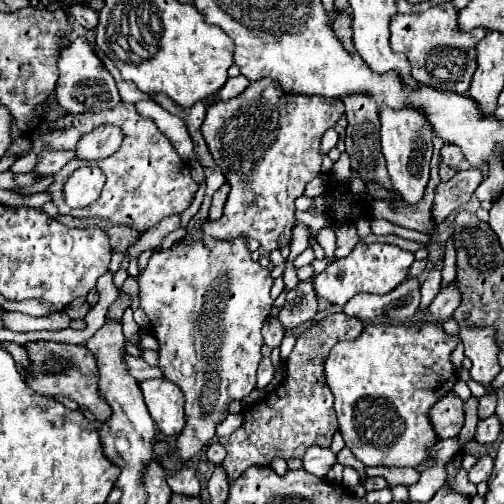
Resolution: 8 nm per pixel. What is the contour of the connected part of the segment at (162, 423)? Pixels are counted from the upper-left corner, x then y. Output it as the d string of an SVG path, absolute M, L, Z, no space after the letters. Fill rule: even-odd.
M147 379L141 385L145 405L163 435L179 435L185 427L183 393L169 379Z

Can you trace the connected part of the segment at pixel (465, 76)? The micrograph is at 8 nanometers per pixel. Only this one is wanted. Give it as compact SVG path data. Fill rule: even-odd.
M451 3L437 5L419 15L395 15L391 19L391 49L395 53L407 55L411 63L411 75L415 81L453 93L465 93L469 89L471 77L477 69L475 63L475 43L483 39L483 29L473 29L461 33L455 23L457 9ZM431 55L431 71L427 71L427 59Z

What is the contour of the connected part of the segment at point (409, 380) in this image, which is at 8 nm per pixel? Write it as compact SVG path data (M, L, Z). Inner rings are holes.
M421 321L415 325L367 325L355 341L337 343L325 361L327 385L335 395L335 411L339 419L339 431L345 445L353 455L369 465L395 465L417 467L429 459L427 449L437 443L427 411L431 405L451 391L457 381L455 369L449 361L459 337L451 337L437 323Z

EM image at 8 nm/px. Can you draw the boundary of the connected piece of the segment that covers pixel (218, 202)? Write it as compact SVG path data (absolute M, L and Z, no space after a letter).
M223 183L223 185L215 191L213 201L211 201L211 209L209 209L209 219L211 219L211 221L215 221L215 219L221 217L221 213L223 213L223 203L225 203L225 199L227 199L227 193L229 193L229 185L227 185L227 183Z

